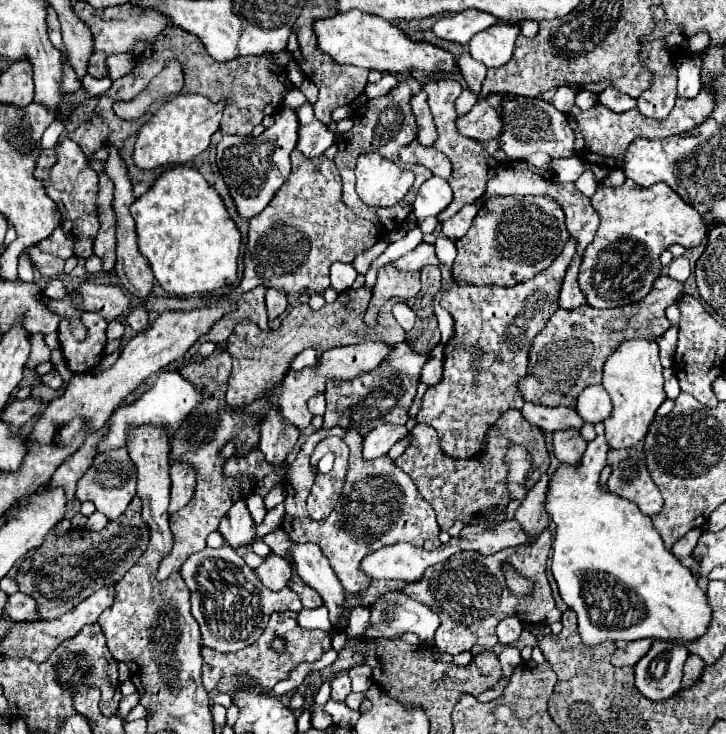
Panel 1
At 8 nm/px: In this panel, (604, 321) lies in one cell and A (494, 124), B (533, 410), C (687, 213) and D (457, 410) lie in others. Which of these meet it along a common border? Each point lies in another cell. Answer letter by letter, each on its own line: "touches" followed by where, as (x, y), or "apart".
A: apart
B: touches (550, 405)
C: touches (627, 303)
D: touches (536, 335)

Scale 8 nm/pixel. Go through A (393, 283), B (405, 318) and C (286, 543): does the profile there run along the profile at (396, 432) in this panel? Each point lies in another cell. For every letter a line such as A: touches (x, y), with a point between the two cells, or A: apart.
A: apart
B: apart
C: apart

